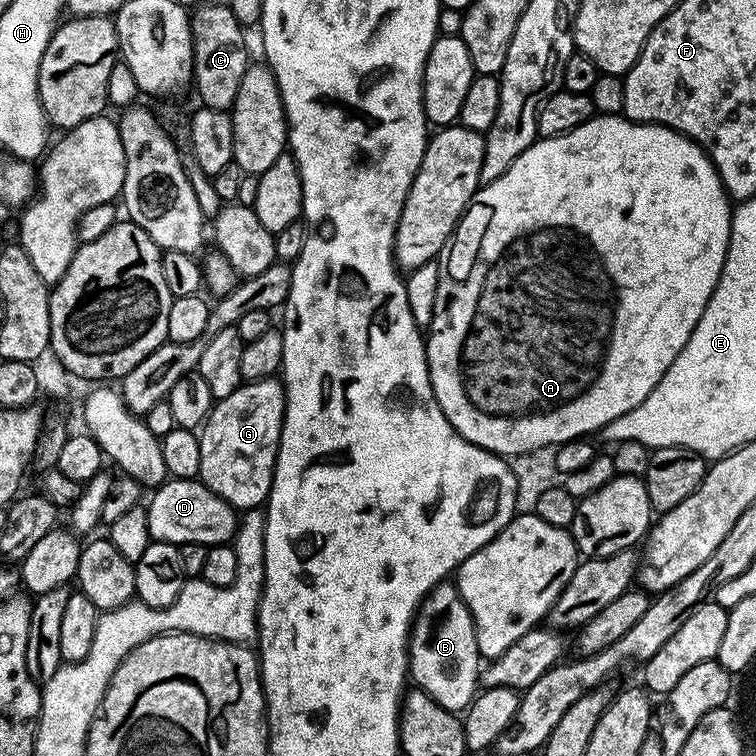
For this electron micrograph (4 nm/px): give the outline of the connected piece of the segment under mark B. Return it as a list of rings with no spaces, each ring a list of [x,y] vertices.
[[[441,582],[425,596],[412,625],[408,662],[411,679],[416,679],[415,687],[437,700],[446,710],[463,713],[476,699],[482,680],[482,657],[478,650],[476,625],[472,623],[470,610],[455,583]]]

